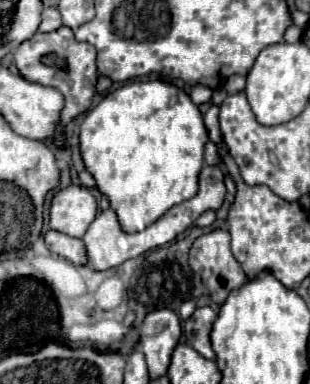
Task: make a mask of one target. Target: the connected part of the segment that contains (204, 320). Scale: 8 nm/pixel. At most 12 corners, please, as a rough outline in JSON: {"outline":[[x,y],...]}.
{"outline":[[197,308],[183,324],[187,344],[215,360],[209,340],[217,314]]}

